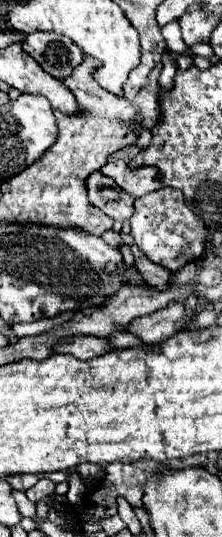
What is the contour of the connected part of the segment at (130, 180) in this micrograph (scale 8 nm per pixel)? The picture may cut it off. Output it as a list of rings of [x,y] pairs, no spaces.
[[[119,150],[119,152],[109,156],[109,160],[101,168],[101,172],[105,176],[113,178],[133,198],[163,188],[163,182],[159,178],[157,168],[151,168],[151,166],[147,166],[147,168],[125,168],[125,166],[121,166],[121,162],[123,162],[123,156]]]

